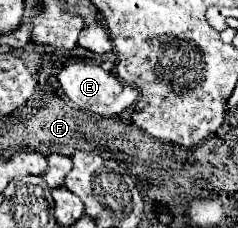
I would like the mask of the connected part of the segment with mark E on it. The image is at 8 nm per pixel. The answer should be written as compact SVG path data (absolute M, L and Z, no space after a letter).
M68 64L60 70L58 74L58 82L64 90L64 94L82 110L88 110L92 114L110 118L110 116L118 116L122 114L128 106L132 106L138 98L138 90L124 84L120 78L116 78L110 72L104 72L100 66L96 64Z

